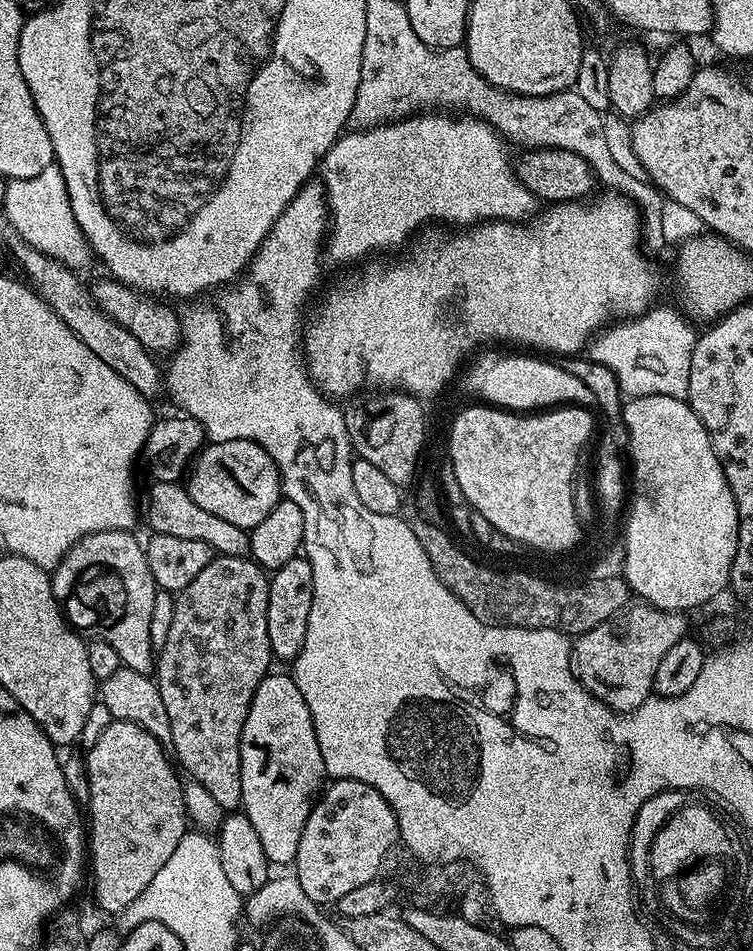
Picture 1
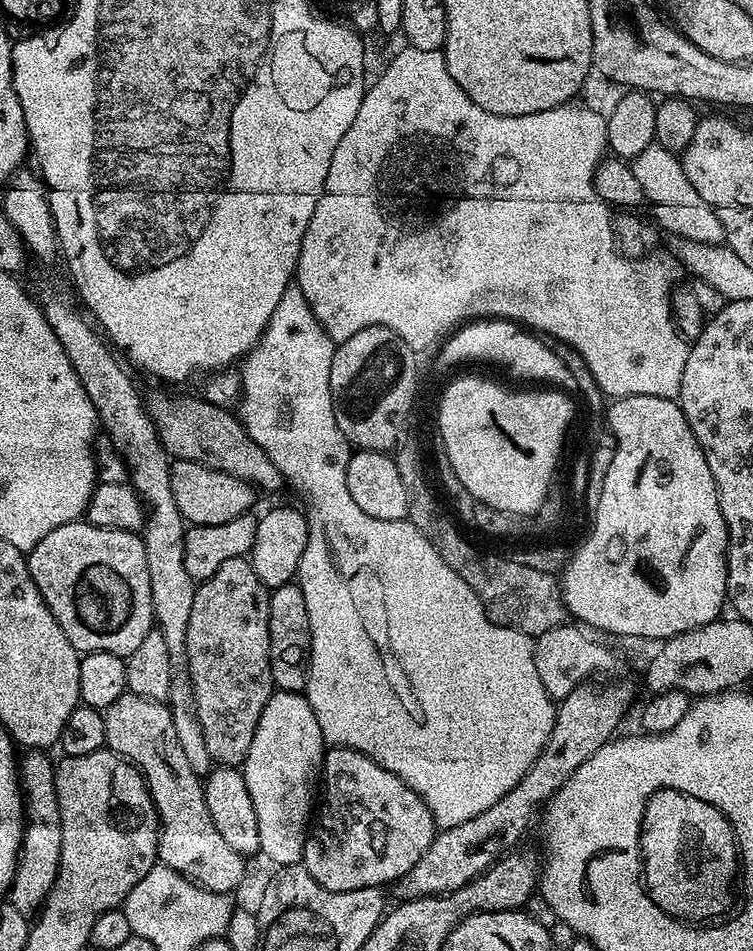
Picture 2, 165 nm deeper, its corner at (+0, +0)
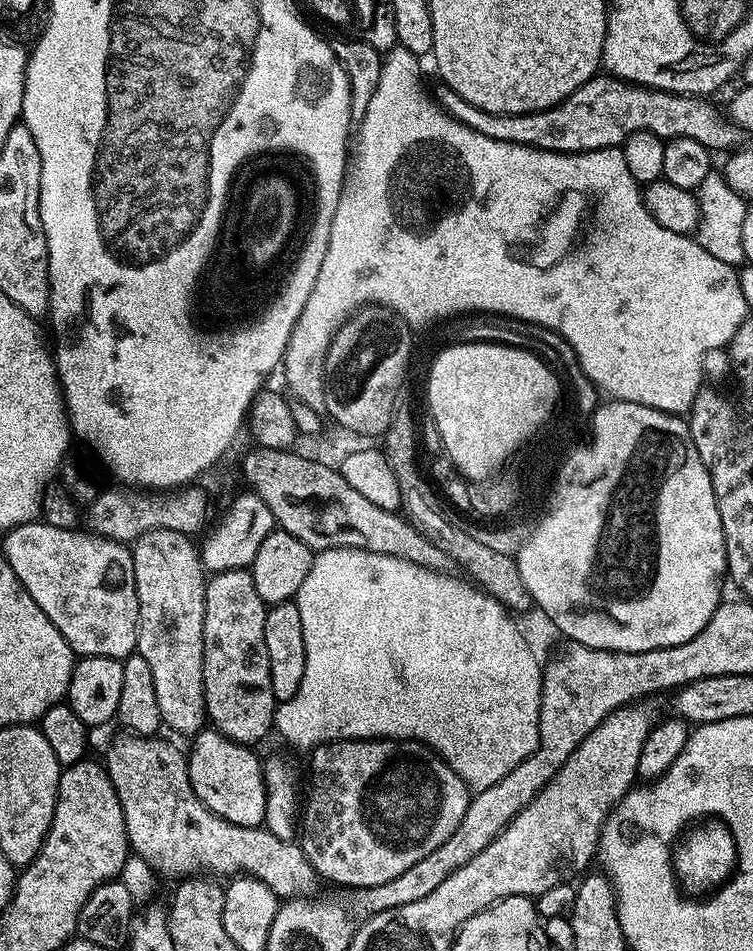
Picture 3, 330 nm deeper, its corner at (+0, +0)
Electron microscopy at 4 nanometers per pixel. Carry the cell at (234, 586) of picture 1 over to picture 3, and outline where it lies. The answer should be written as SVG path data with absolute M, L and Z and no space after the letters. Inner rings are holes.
M247 568L207 577L204 615L204 697L207 719L215 731L236 744L256 746L274 728L278 702L270 686L270 658L266 658L266 614L269 605L258 598Z

